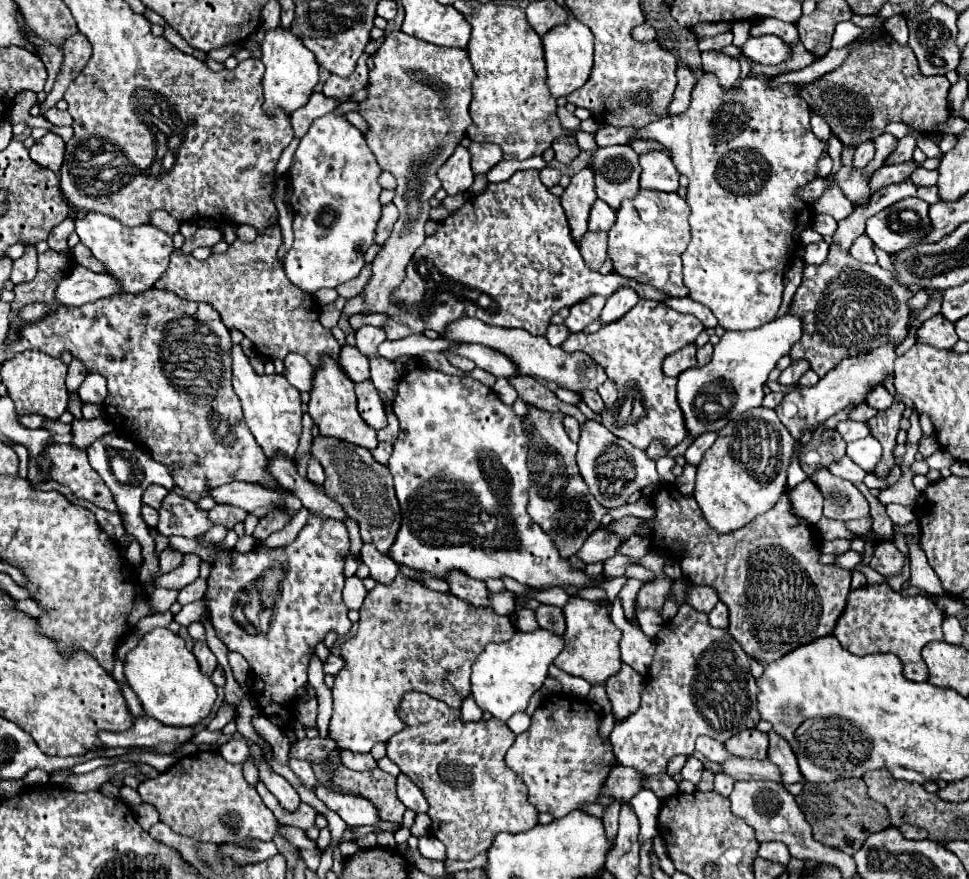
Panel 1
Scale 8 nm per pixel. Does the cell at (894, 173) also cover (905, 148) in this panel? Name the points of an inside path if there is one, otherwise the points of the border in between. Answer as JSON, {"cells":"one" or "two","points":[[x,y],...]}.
{"cells":"two","points":[[885,164],[900,164],[903,162],[908,162],[912,159]]}

